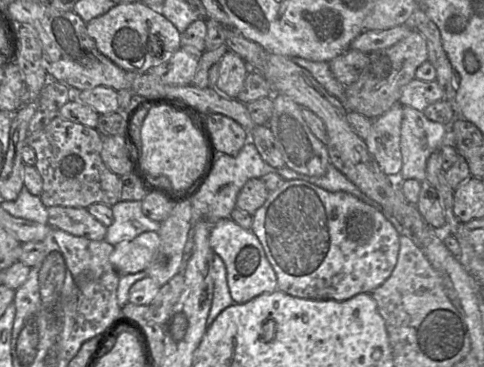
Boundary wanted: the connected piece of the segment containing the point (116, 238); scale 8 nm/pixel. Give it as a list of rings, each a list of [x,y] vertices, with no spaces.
[[[120,200],[112,207],[113,222],[107,227],[105,241],[115,246],[123,240],[131,240],[141,233],[160,229],[161,222],[149,219],[142,210],[142,201]]]

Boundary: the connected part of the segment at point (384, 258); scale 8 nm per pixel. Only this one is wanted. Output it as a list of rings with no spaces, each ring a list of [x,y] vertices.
[[[304,180],[283,181],[275,190],[269,192],[264,204],[252,215],[250,229],[259,239],[266,257],[275,271],[277,289],[294,297],[304,299],[347,300],[359,293],[372,293],[391,275],[398,259],[400,233],[376,208],[368,205],[354,195],[339,191],[331,192]]]

